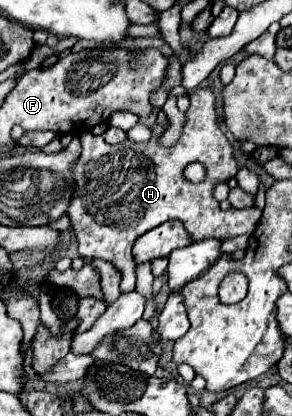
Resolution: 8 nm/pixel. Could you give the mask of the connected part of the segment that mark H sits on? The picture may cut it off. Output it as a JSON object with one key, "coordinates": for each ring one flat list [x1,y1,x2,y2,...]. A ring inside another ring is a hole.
{"coordinates":[[196,89,190,95,190,107,184,115,186,121,180,139,172,147,160,145,160,137,168,129,170,121,164,125,154,123,152,139,146,143,124,139,122,143,108,145,102,135,94,135,90,131,80,135,82,155,72,167,74,193,66,215,70,217,72,229,76,233,80,257,100,257,114,263,114,267,118,267,122,273,122,293,128,293,136,287,132,245,152,227,170,219,178,219,184,223,194,241,200,241,206,237,222,239,250,235,260,221,260,209,244,207,222,211,212,195,218,183,224,183,238,173,238,165,232,157,232,145,216,121,214,93,210,89],[196,161,202,163,208,173,200,183,190,183,184,179,184,167]]}

